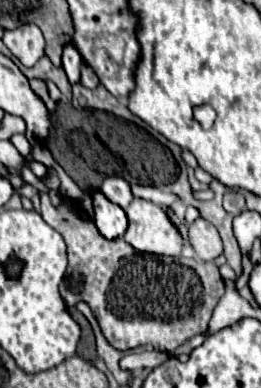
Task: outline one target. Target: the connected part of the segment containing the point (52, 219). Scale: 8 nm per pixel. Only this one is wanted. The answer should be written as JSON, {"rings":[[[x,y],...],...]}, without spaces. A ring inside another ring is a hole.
{"rings":[[[40,192],[40,206],[44,222],[60,232],[66,242],[68,268],[60,284],[62,300],[66,306],[84,300],[116,350],[152,344],[154,350],[172,352],[186,340],[206,332],[212,310],[224,294],[224,280],[212,262],[138,252],[124,238],[106,240],[92,220],[80,216],[78,204],[72,200],[54,206],[50,196]]]}

